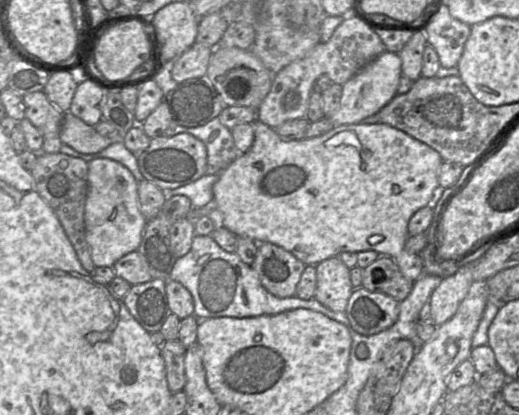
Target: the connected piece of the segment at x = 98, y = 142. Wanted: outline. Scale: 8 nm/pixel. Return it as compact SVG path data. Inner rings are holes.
M70 112L64 113L59 137L62 144L83 154L95 154L112 143L123 141L116 130L108 136L102 136L94 126L86 124Z

